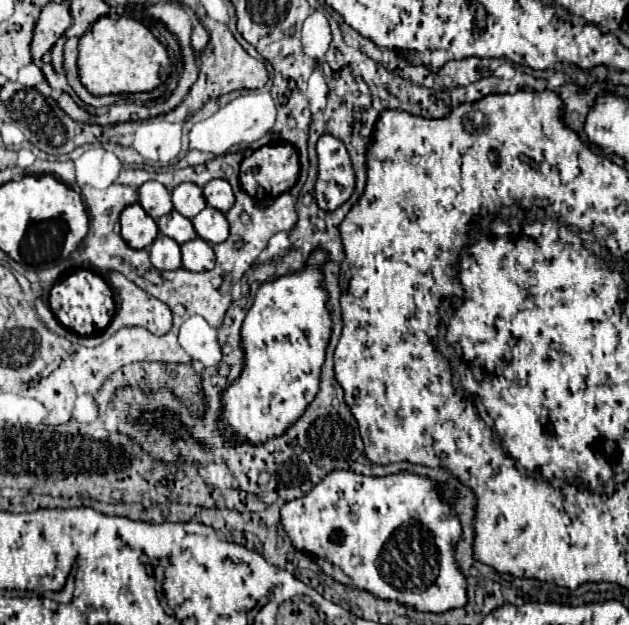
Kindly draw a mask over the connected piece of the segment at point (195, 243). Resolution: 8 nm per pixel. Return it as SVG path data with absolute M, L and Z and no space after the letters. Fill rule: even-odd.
M196 237L188 243L184 243L180 249L182 249L182 267L184 269L188 269L192 273L214 269L216 257L214 257L212 247L204 239Z

